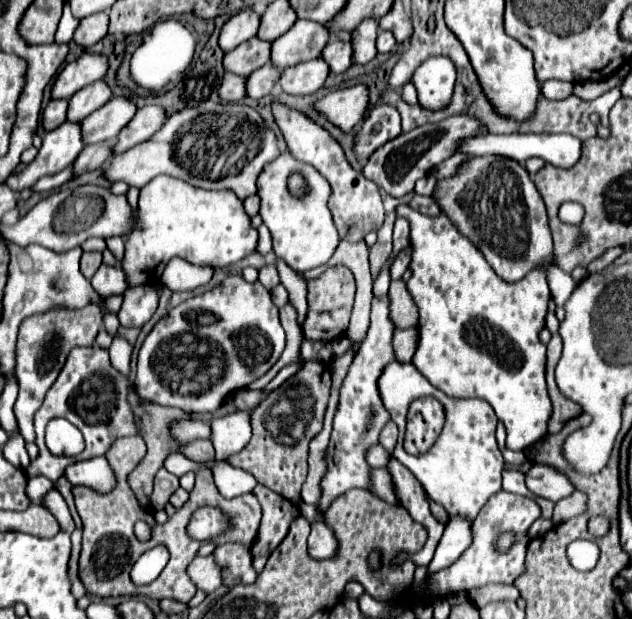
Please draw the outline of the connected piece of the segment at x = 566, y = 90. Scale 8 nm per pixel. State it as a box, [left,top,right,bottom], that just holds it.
[540,80,572,100]

